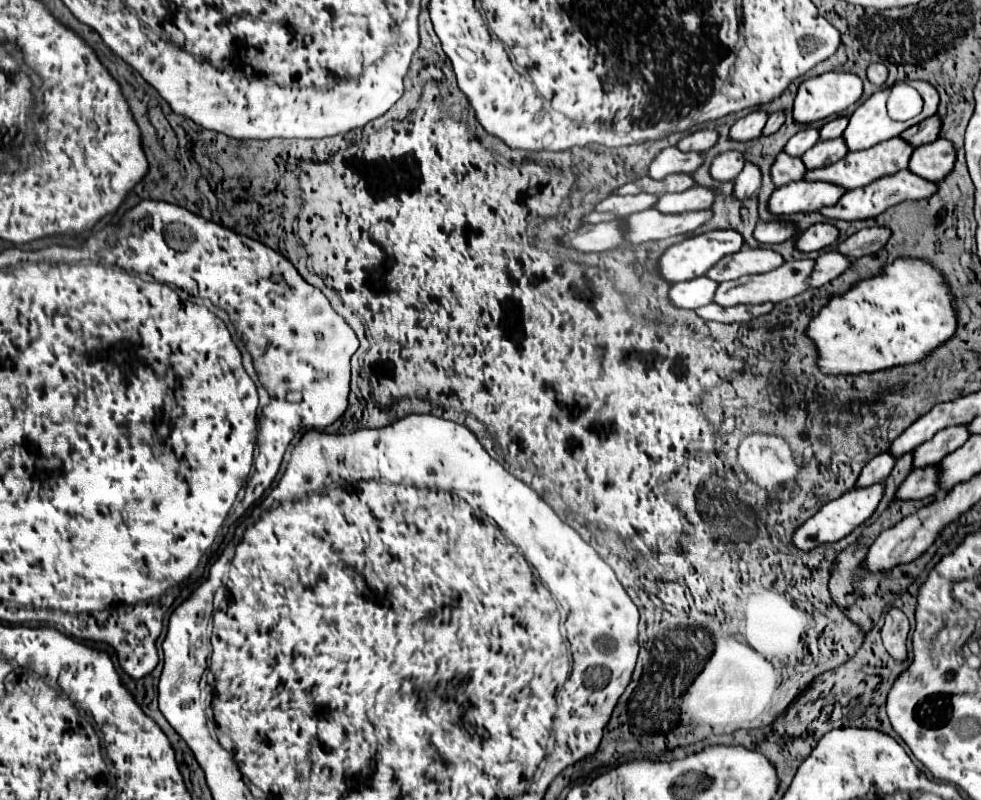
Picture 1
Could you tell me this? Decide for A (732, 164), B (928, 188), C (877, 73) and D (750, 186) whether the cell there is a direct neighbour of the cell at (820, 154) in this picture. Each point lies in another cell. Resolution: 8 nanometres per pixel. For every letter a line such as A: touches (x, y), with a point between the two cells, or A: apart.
A: apart
B: apart
C: apart
D: apart

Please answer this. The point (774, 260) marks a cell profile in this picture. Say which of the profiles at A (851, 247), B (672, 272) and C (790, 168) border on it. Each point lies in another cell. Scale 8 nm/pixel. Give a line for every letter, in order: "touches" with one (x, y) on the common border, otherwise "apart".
A: apart
B: touches (724, 256)
C: apart

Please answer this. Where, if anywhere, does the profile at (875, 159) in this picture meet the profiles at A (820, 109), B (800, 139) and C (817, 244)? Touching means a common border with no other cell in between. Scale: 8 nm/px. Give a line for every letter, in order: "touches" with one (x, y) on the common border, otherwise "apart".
A: apart
B: apart
C: apart

